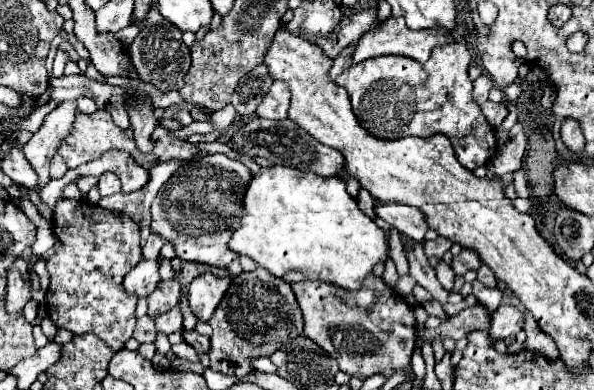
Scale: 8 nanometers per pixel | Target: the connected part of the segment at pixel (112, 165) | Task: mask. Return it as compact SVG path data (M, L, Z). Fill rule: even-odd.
M118 149L106 151L100 159L90 161L86 165L80 165L76 171L80 175L112 171L122 181L122 191L126 191L126 193L134 191L134 189L140 189L148 181L148 171L144 167L136 165L128 151L118 151Z

